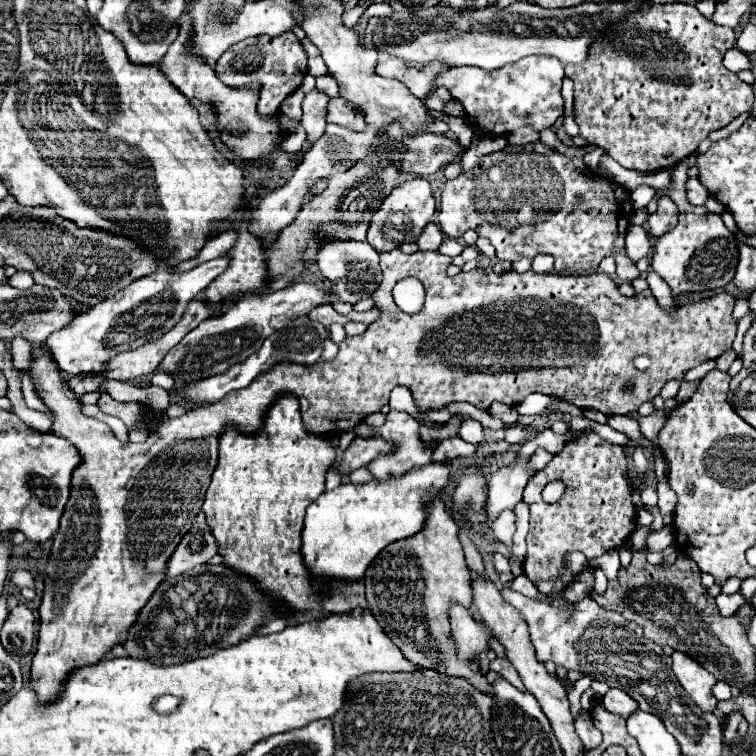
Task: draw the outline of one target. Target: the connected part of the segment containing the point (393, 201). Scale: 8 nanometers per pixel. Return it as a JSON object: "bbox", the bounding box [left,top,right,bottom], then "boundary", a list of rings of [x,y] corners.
{"bbox":[366,178,436,252],"boundary":[[[424,178],[406,180],[402,186],[394,188],[386,196],[386,200],[380,204],[380,208],[374,212],[366,240],[378,252],[394,250],[406,242],[416,242],[420,238],[422,230],[426,228],[426,224],[432,222],[434,212],[436,212],[436,208],[434,208],[434,196],[432,196],[430,184]]]}

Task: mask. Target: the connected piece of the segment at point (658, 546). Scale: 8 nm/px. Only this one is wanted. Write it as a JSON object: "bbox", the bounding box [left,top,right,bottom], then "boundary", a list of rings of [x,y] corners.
{"bbox":[646,524,674,552],"boundary":[[[672,524],[670,526],[664,526],[662,530],[654,530],[646,536],[646,544],[652,552],[662,552],[664,548],[668,548],[670,544],[674,544],[674,528]]]}

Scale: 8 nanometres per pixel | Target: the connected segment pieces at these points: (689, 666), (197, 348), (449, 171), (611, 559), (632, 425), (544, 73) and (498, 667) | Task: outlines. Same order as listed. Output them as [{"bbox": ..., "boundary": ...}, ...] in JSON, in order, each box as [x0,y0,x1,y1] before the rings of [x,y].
[{"bbox":[672,652,716,712],"boundary":[[[684,652],[672,654],[672,670],[682,688],[700,706],[700,710],[714,712],[716,698],[712,696],[712,686],[716,684],[716,678]]]},{"bbox":[160,284,352,382],"boundary":[[[292,284],[288,288],[270,292],[270,294],[248,294],[236,300],[226,314],[214,316],[204,320],[198,328],[188,332],[178,346],[174,346],[168,356],[162,360],[160,370],[164,368],[170,372],[174,378],[184,380],[184,382],[200,382],[208,376],[214,376],[218,372],[228,370],[230,366],[244,362],[252,352],[260,350],[262,342],[276,330],[284,328],[294,318],[300,318],[314,310],[320,304],[330,304],[336,312],[348,314],[352,312],[352,306],[340,298],[336,298],[330,292],[324,292],[316,284]]]},{"bbox":[444,154,462,178],"boundary":[[[458,154],[458,156],[454,156],[454,158],[450,160],[450,164],[448,164],[446,170],[444,170],[444,176],[446,176],[446,178],[456,178],[460,172],[462,172],[462,154]]]},{"bbox":[594,552,620,580],"boundary":[[[606,552],[604,556],[596,558],[594,560],[594,566],[600,566],[606,574],[608,580],[614,580],[614,576],[618,574],[620,570],[620,560],[618,560],[618,552]]]},{"bbox":[607,415,647,444],"boundary":[[[614,415],[608,417],[607,423],[616,431],[628,435],[631,440],[637,442],[638,444],[647,443],[646,438],[640,431],[639,422],[637,419],[622,415]]]},{"bbox":[432,56,564,136],"boundary":[[[528,56],[496,72],[484,72],[476,66],[444,68],[436,74],[432,88],[446,88],[450,96],[464,106],[466,118],[474,128],[502,136],[520,126],[530,126],[538,132],[554,126],[556,118],[564,114],[564,100],[560,94],[562,78],[564,66],[560,60],[550,56]]]},{"bbox":[490,658,526,692],"boundary":[[[496,658],[496,660],[492,660],[492,662],[490,662],[490,670],[496,672],[498,676],[506,678],[506,680],[508,680],[512,686],[516,686],[520,692],[526,692],[524,684],[522,684],[522,680],[520,680],[520,676],[518,676],[518,672],[510,666],[510,662],[508,662],[506,658]]]}]

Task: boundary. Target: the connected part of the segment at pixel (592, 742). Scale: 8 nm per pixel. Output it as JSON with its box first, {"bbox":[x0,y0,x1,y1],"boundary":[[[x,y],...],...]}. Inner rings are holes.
{"bbox":[576,712,602,750],"boundary":[[[582,712],[576,716],[576,732],[580,736],[580,740],[584,742],[586,750],[592,750],[596,748],[600,742],[602,742],[602,732],[594,726],[592,722],[592,716],[584,716]]]}

